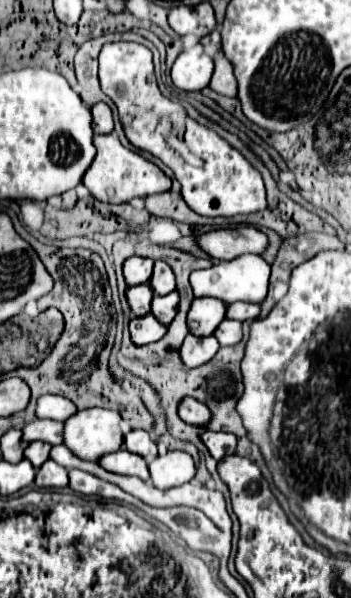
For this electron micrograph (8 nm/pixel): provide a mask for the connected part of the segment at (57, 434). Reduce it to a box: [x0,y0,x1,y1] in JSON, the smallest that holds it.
[24,418,62,446]

